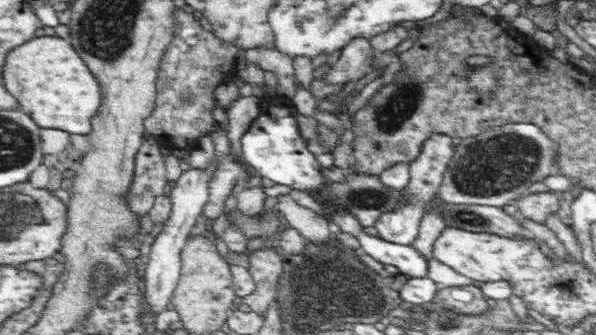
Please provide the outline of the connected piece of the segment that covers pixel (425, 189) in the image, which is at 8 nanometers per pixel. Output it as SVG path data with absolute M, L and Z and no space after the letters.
M432 134L426 139L420 150L420 154L410 164L410 182L404 186L402 198L396 204L394 210L390 210L378 216L375 222L378 237L392 242L408 246L418 238L419 225L425 214L425 206L437 196L440 188L443 174L448 168L452 156L454 156L455 145L452 143L452 137L447 134Z

